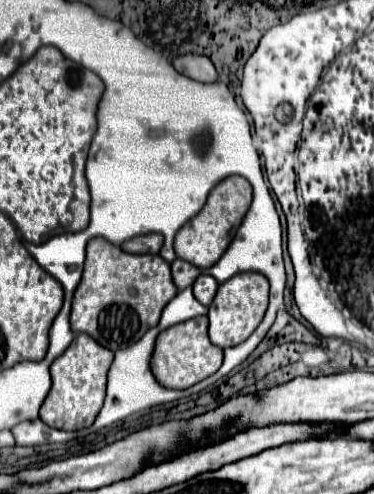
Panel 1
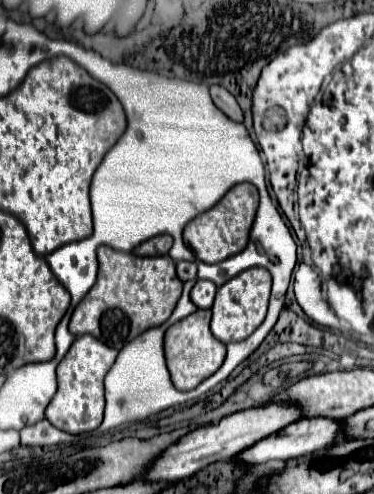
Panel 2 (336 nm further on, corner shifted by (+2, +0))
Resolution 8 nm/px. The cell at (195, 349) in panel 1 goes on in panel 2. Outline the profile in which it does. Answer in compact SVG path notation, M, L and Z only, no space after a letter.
M197 309L189 317L177 321L171 325L165 333L165 359L167 359L167 369L171 373L171 381L175 389L179 391L189 391L195 389L203 379L213 375L225 359L225 345L219 343L211 331L209 331L209 319L211 311L209 309Z

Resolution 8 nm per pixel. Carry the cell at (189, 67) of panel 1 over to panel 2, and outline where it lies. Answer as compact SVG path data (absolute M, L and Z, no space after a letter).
M215 85L215 87L209 87L209 91L211 91L213 103L215 103L223 113L227 113L229 119L233 119L233 121L243 121L243 113L241 113L237 101L233 101L233 95L231 95L225 87L217 87L217 85Z

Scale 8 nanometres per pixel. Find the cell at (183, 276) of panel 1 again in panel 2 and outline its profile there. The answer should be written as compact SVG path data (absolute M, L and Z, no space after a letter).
M179 261L177 263L177 275L181 281L197 279L197 263L195 261Z

